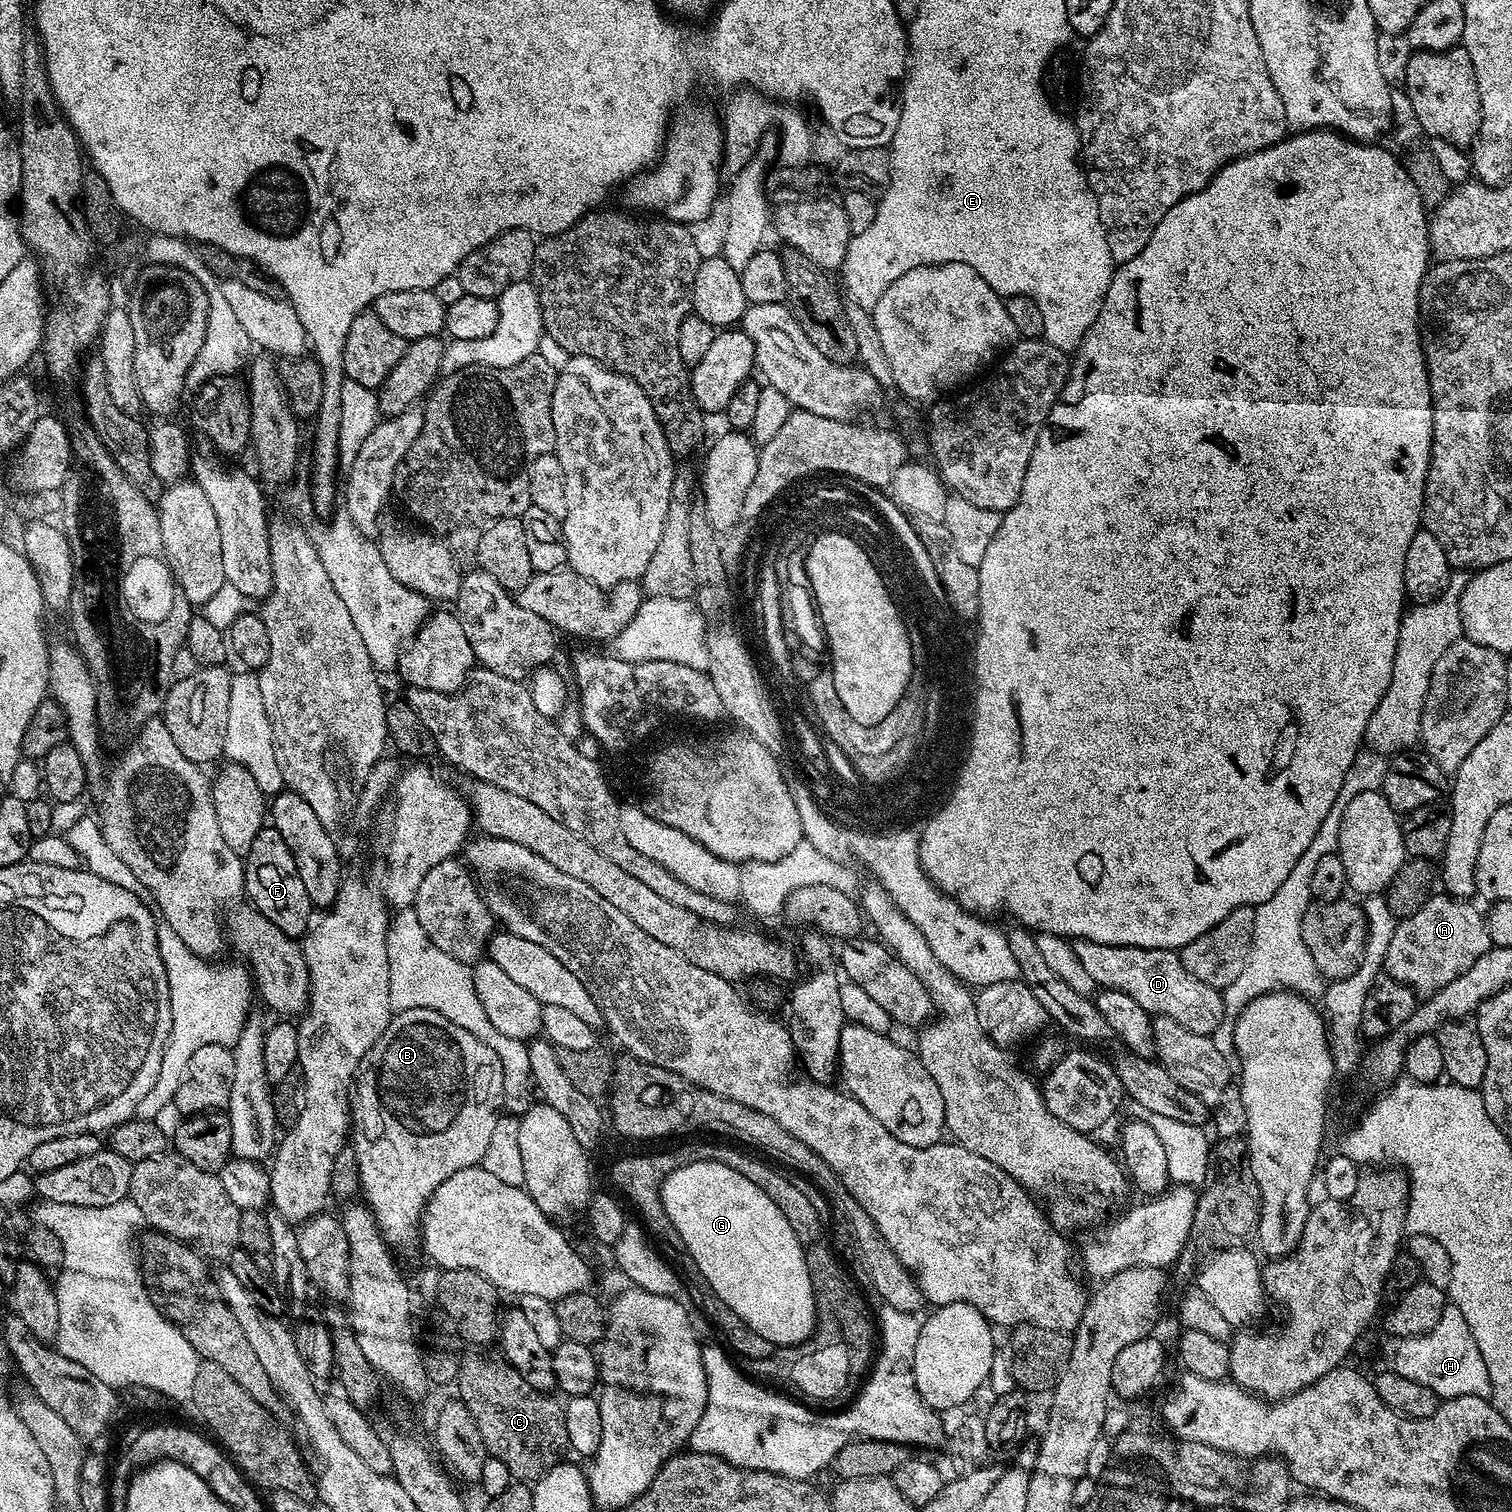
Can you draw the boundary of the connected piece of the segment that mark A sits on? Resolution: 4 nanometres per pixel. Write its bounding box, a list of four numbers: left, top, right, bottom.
[1382,894,1492,998]

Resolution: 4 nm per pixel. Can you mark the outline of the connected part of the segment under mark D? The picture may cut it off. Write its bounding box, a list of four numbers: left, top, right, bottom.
[1071,939,1226,1036]

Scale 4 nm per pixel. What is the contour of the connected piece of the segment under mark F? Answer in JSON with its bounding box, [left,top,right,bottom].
[244,828,314,938]

